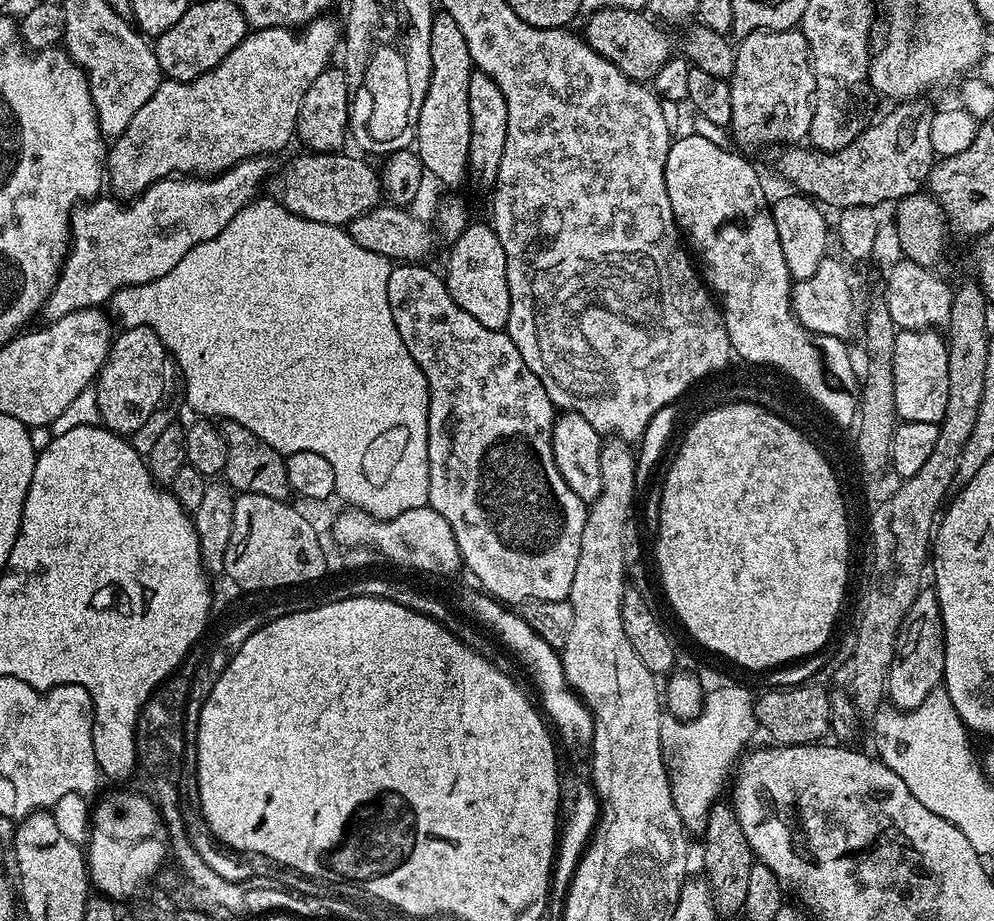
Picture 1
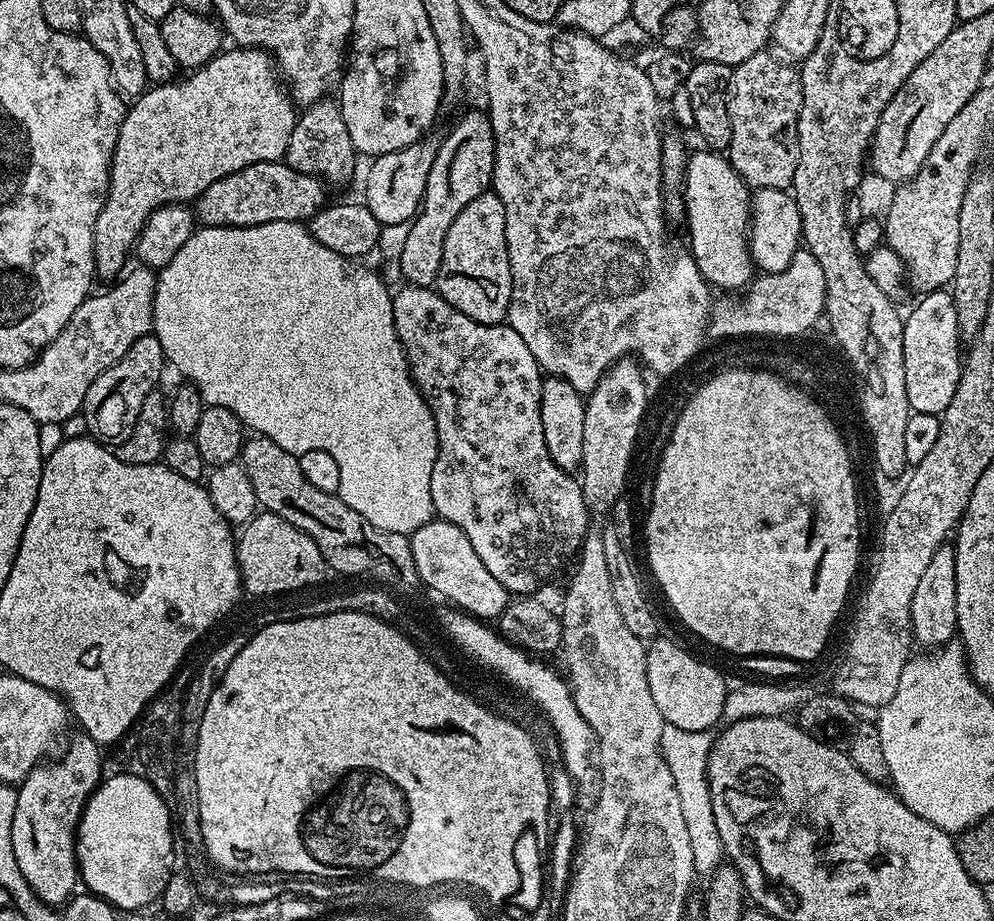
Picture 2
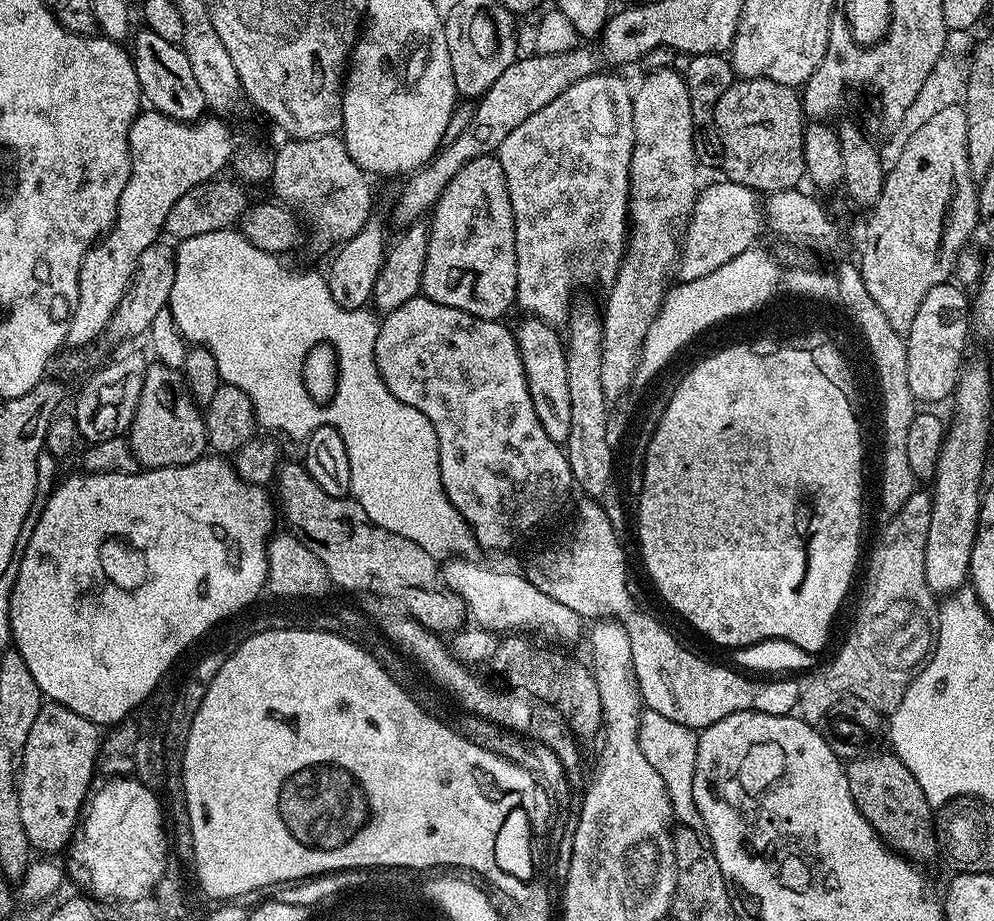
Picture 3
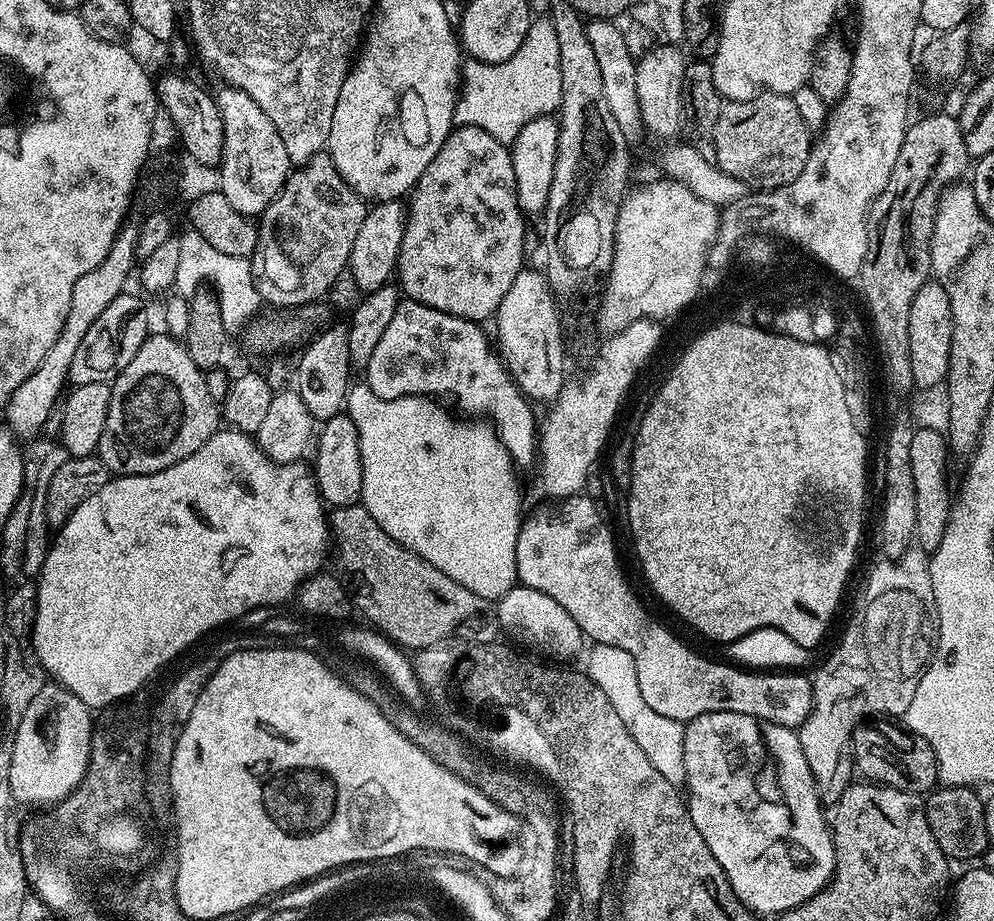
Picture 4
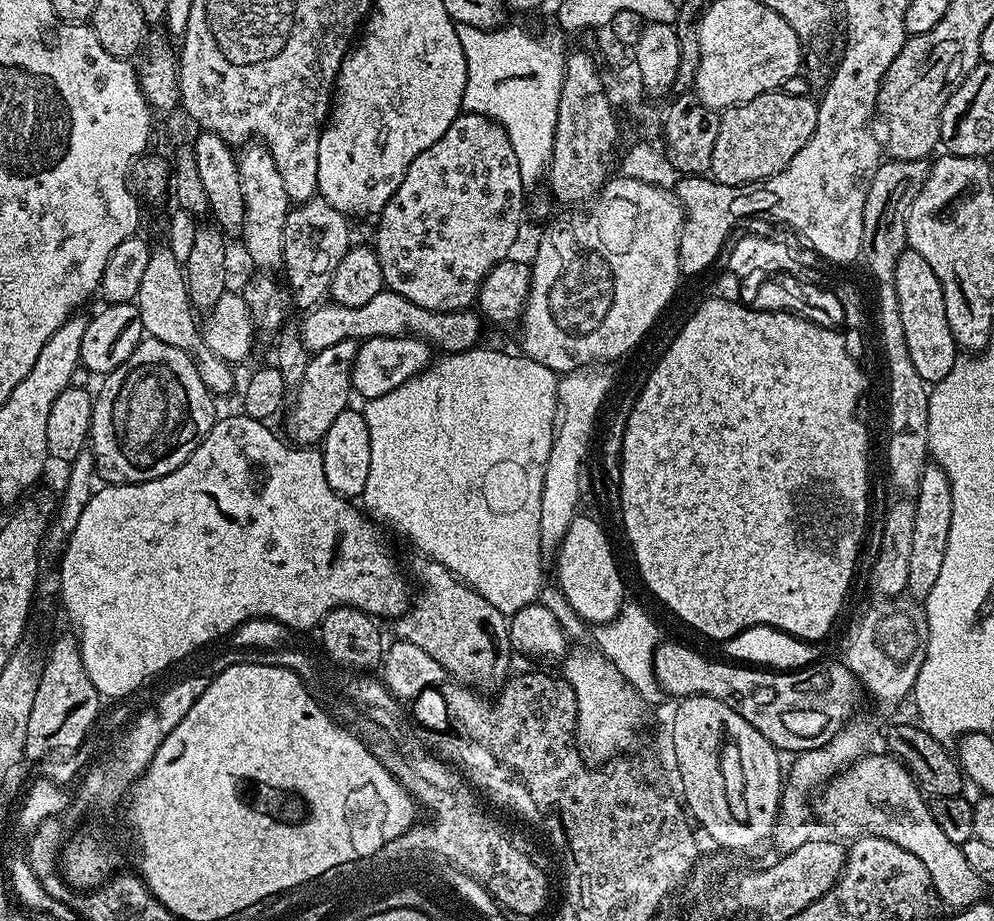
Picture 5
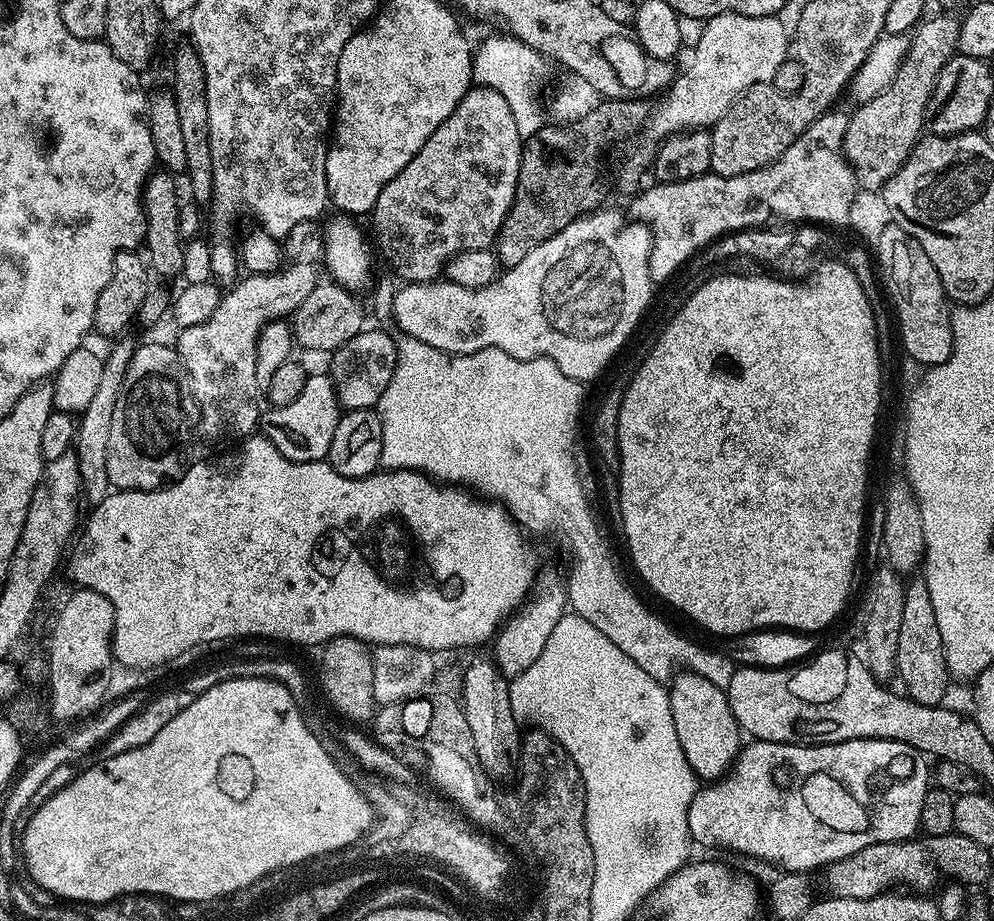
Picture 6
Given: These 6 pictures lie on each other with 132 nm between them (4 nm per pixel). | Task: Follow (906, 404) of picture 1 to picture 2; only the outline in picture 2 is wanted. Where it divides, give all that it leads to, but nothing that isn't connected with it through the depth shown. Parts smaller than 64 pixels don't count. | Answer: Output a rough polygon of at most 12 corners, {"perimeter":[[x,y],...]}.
{"perimeter":[[948,290],[907,313],[912,412],[940,416],[960,381],[962,337]]}

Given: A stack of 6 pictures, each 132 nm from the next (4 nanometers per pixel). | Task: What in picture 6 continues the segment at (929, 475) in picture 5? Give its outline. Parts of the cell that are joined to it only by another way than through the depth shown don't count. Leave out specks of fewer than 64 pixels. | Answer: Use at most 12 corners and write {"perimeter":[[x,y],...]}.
{"perimeter":[[924,578],[904,586],[896,676],[945,703],[950,673]]}

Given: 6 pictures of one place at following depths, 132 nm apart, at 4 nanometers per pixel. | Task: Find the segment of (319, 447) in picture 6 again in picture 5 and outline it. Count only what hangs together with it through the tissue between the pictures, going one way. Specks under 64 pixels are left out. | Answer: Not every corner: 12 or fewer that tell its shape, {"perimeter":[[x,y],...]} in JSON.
{"perimeter":[[357,341],[311,353],[284,428],[323,441],[349,407]]}

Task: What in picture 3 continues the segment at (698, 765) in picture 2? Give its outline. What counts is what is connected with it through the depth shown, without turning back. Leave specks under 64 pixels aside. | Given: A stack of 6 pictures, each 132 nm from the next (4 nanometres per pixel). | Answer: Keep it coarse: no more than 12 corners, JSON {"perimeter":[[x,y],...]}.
{"perimeter":[[645,709],[639,746],[679,825],[701,829],[699,733]]}

